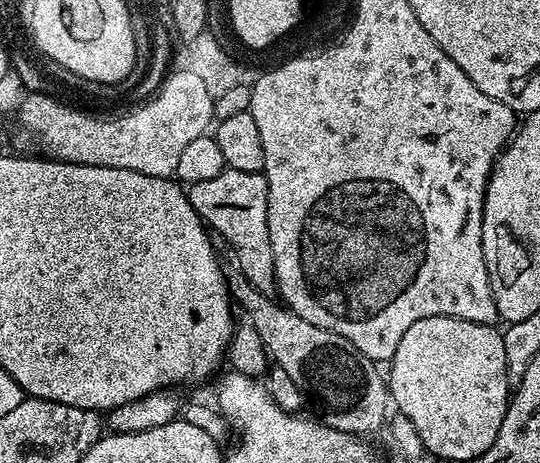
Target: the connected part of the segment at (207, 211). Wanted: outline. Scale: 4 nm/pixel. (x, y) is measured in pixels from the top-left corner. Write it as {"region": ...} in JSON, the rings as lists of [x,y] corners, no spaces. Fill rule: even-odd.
{"region":[[[225,168],[210,180],[198,180],[187,187],[186,193],[194,212],[205,226],[216,230],[227,245],[236,250],[241,272],[260,293],[275,299],[276,273],[274,272],[274,248],[270,248],[270,224],[268,223],[268,185],[263,173],[238,172]]]}

